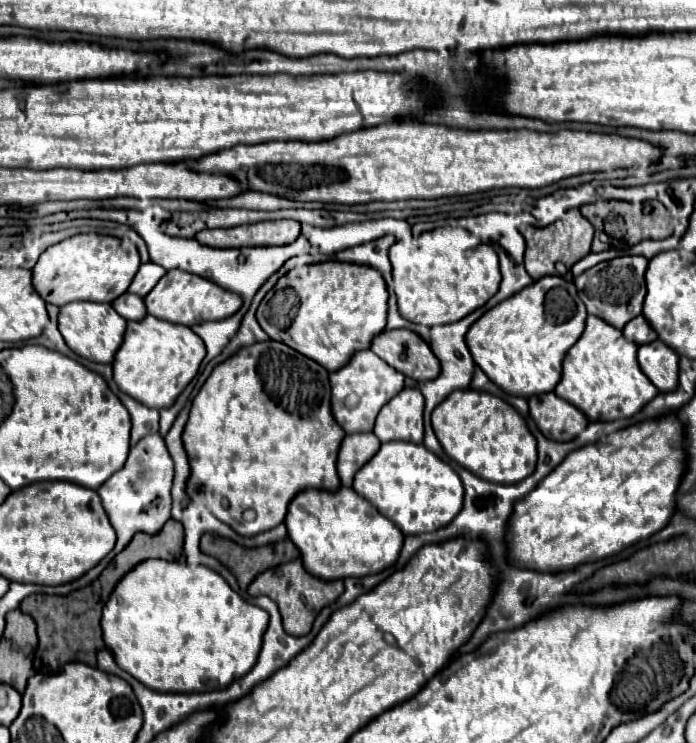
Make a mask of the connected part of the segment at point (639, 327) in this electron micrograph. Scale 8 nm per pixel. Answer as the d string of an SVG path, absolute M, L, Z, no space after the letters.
M636 316L636 318L632 318L632 320L622 328L622 334L624 334L624 338L630 338L630 340L636 342L638 346L640 346L640 344L654 342L654 340L658 338L656 332L650 328L650 324L646 322L644 316Z

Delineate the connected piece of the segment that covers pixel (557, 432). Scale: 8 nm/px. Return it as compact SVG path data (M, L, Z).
M554 392L530 396L528 406L538 430L546 434L548 440L574 440L588 426L586 416L566 400L558 398Z

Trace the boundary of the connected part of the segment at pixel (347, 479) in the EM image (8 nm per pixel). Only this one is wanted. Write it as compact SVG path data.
M372 432L348 434L338 454L338 476L342 486L352 486L354 474L378 452L380 440Z

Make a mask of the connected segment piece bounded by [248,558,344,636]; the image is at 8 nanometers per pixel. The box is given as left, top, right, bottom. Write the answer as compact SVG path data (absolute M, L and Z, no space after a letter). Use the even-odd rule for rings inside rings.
M296 558L292 562L286 562L282 566L276 566L272 570L262 572L256 576L256 580L250 584L248 594L250 596L268 596L278 604L278 610L282 614L282 620L286 624L288 634L292 636L304 636L310 632L314 616L324 608L330 606L338 600L338 596L344 592L344 582L342 580L320 580L308 574L302 566L302 560Z

